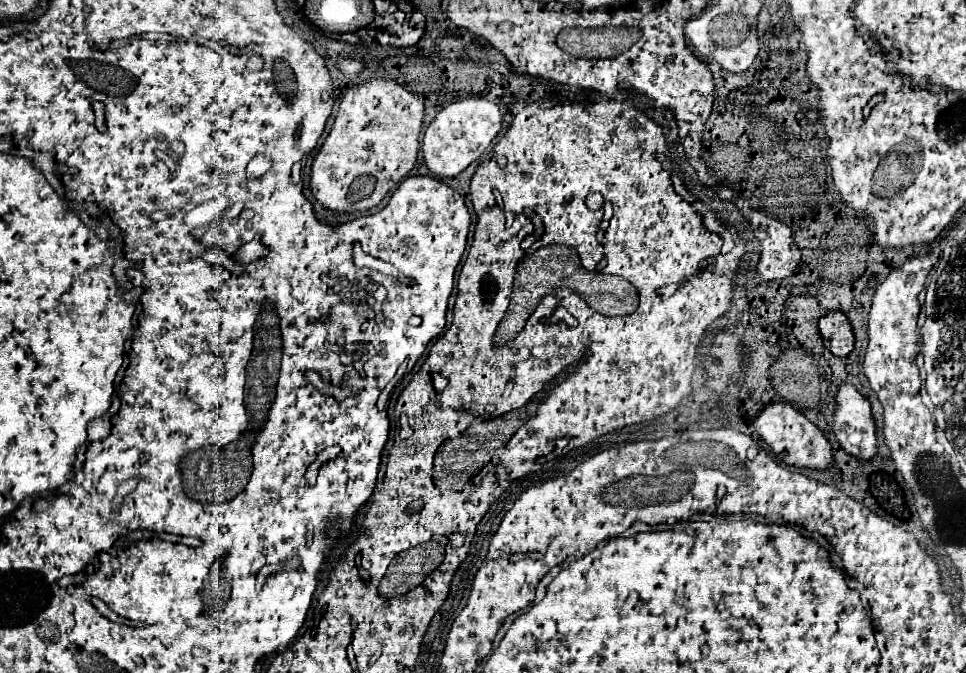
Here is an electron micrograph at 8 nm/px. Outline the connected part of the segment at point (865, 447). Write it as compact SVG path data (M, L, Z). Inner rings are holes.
M844 384L836 398L834 434L840 446L858 460L872 460L878 454L876 422L870 402L850 384Z

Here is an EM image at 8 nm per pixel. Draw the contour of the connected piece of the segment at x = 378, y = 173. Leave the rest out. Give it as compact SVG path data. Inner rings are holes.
M374 78L364 84L348 88L340 98L334 128L330 130L328 138L324 140L322 148L318 150L312 162L310 190L314 198L326 210L332 210L336 214L352 214L356 210L372 210L374 206L378 206L390 192L390 188L400 184L415 166L422 118L424 102L394 80Z

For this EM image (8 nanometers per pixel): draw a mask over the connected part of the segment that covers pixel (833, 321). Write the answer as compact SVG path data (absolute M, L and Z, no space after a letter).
M830 312L818 322L824 346L840 358L846 358L854 350L854 332L848 318L840 312Z

